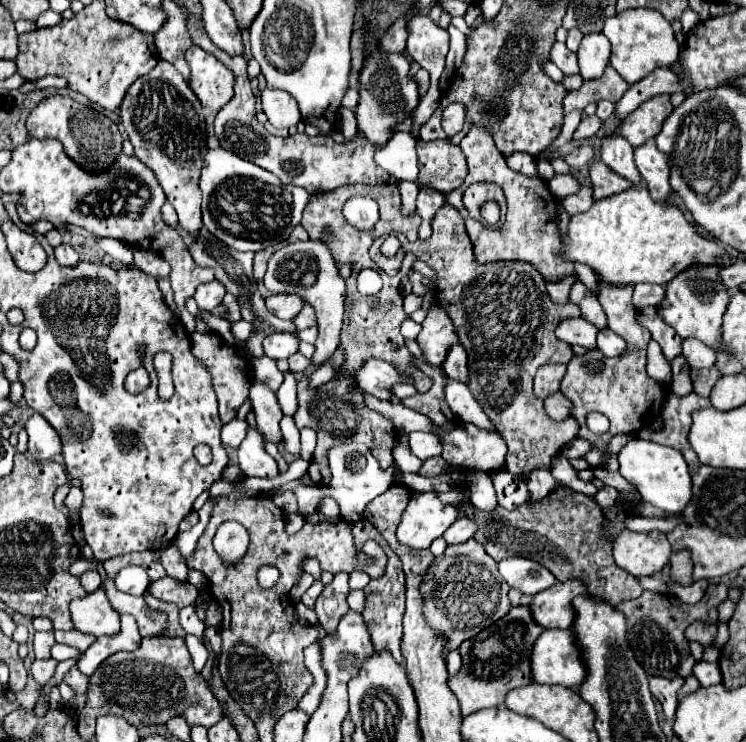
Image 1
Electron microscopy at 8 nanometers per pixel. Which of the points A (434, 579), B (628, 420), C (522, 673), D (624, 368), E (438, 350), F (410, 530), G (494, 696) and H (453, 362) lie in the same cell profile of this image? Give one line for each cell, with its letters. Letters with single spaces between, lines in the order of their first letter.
A
B D
C G
E
F
H

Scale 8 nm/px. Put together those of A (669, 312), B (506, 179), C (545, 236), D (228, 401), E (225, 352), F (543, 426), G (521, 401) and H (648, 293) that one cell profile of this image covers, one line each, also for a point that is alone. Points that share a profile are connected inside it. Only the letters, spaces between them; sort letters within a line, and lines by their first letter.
A
B C
D E
F G
H

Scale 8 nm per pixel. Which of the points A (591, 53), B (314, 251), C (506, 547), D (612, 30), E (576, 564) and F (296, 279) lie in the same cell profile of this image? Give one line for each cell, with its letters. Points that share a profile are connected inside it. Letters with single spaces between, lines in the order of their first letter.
A
B F
C E
D

